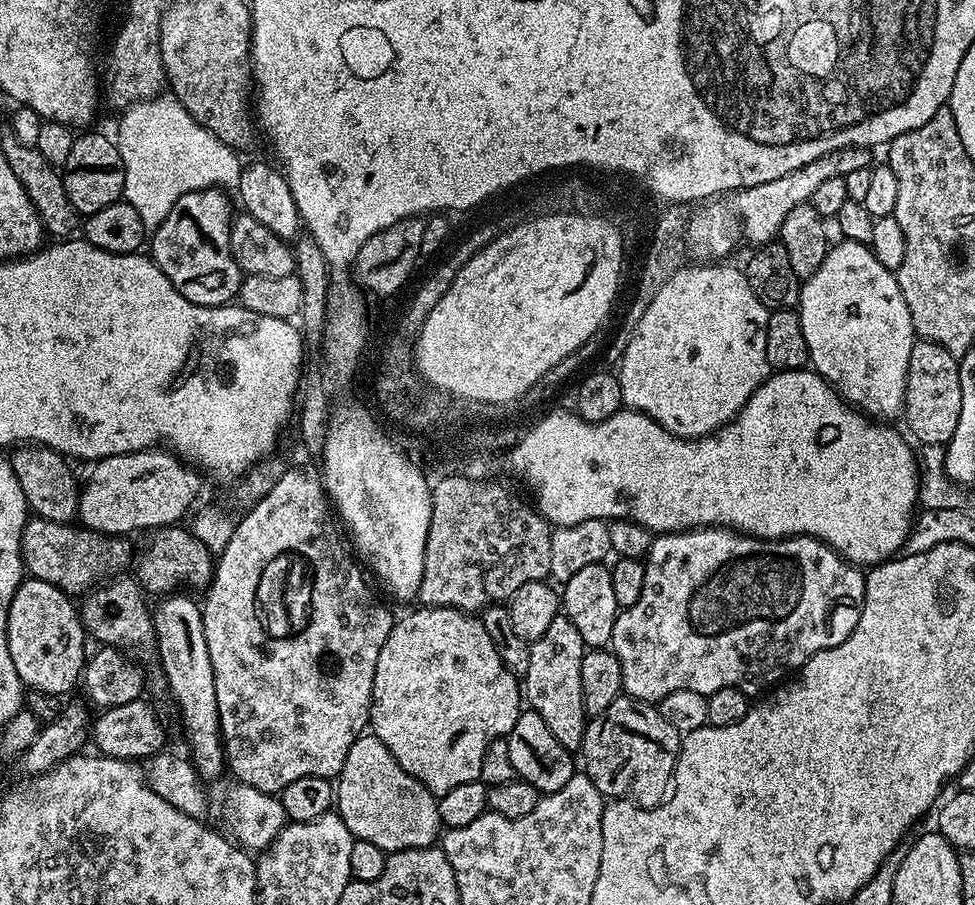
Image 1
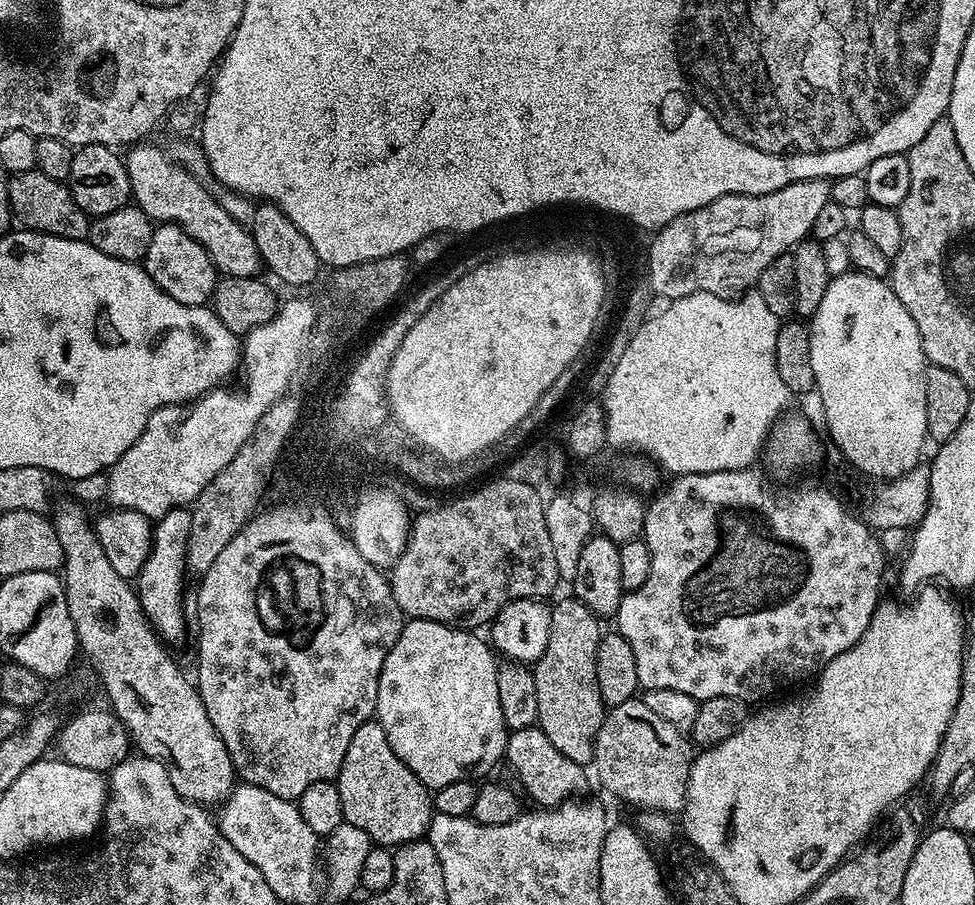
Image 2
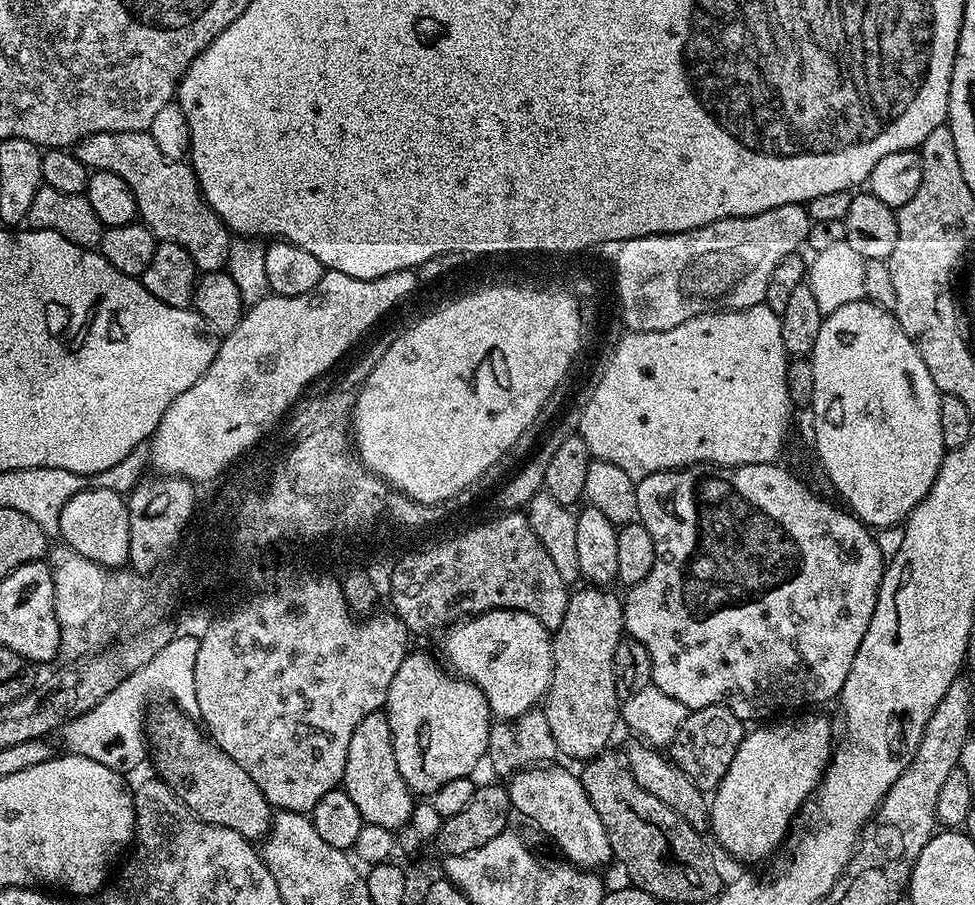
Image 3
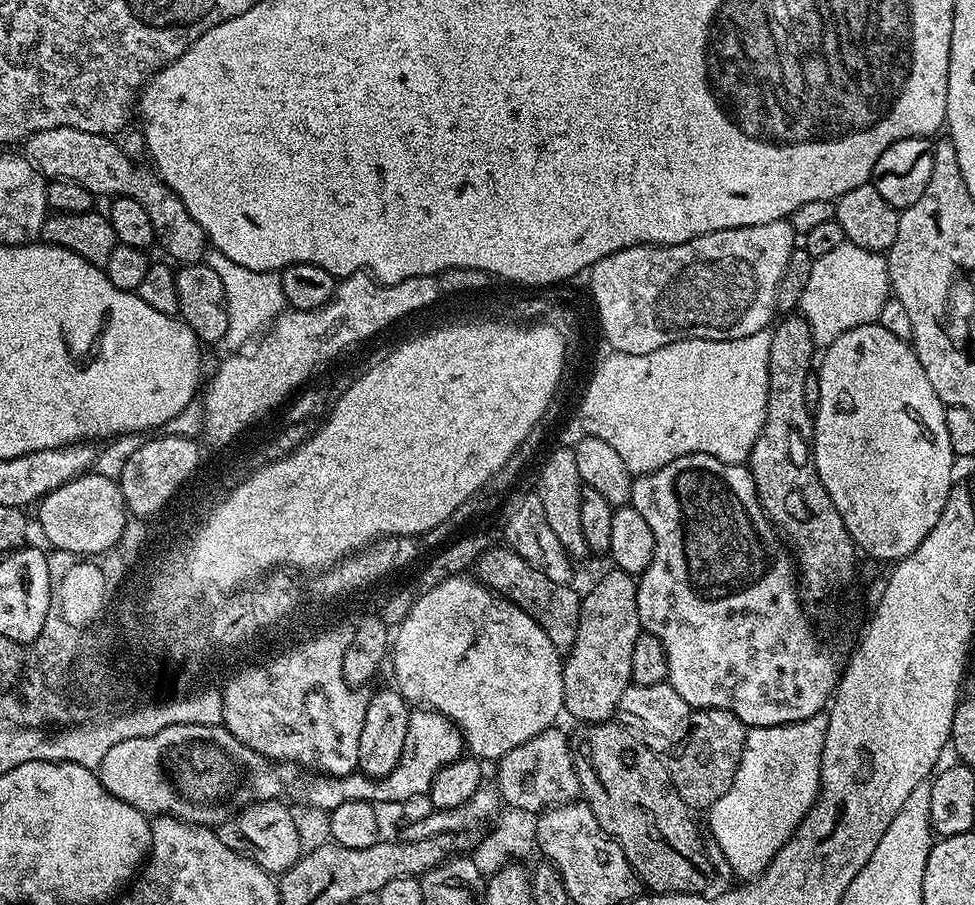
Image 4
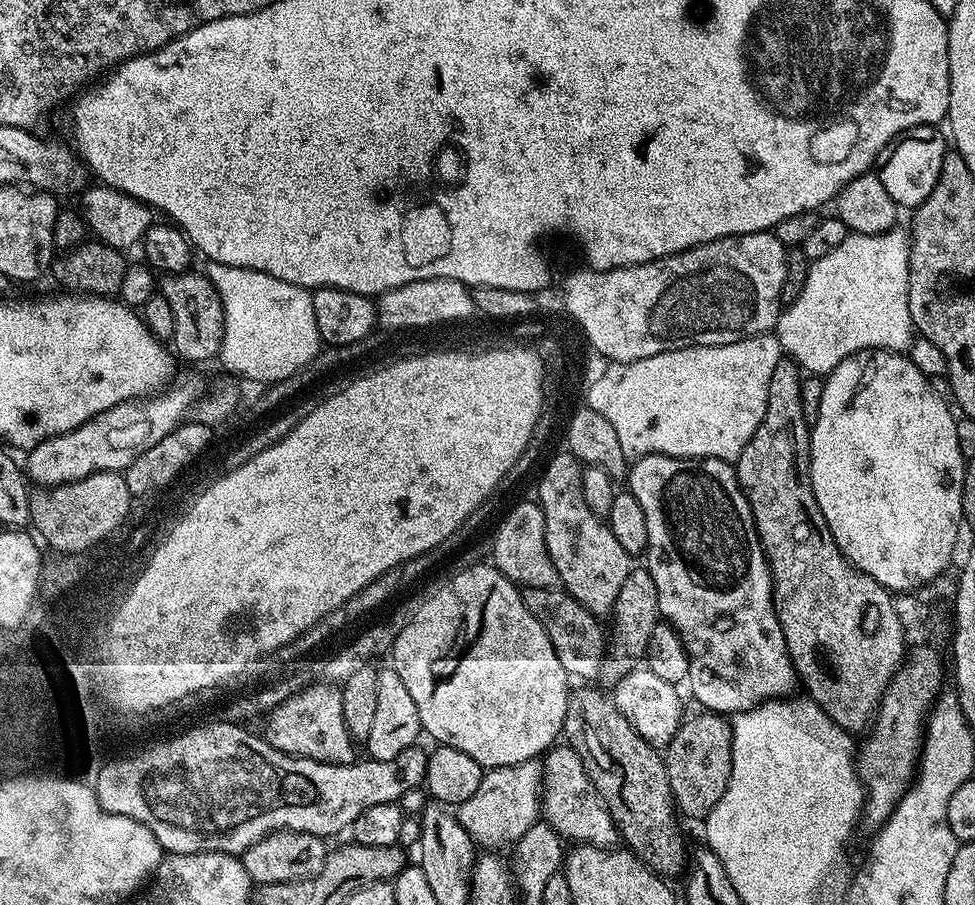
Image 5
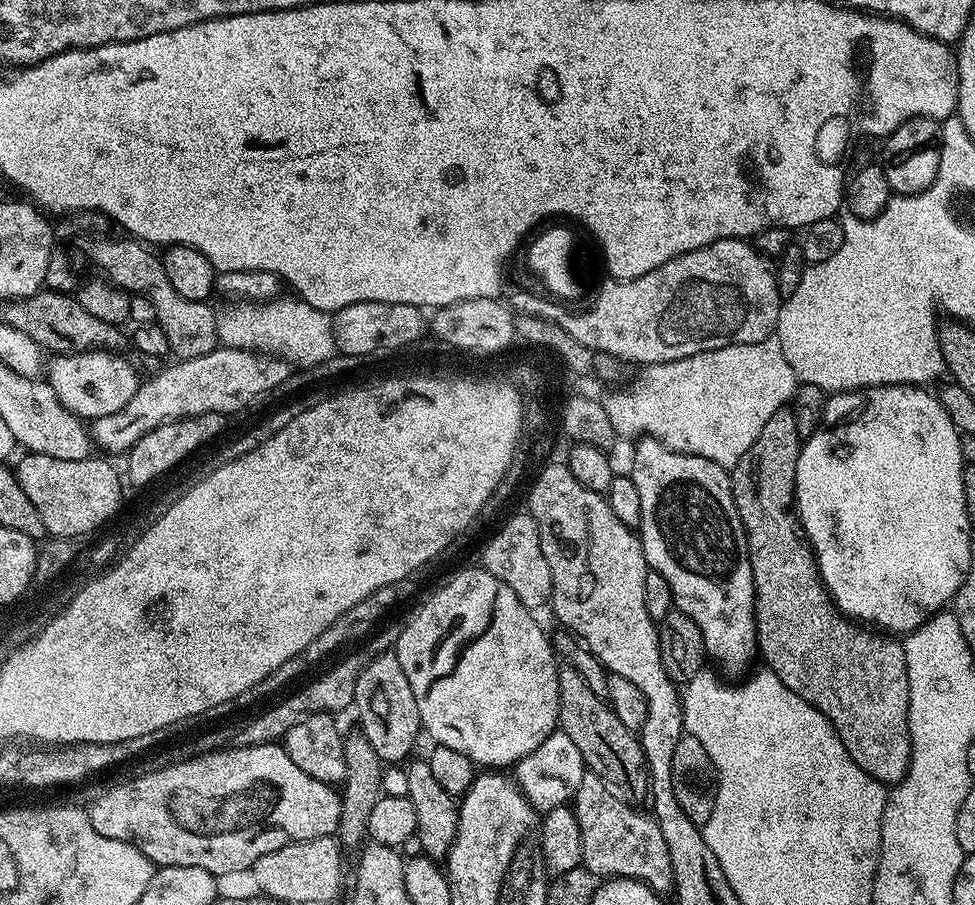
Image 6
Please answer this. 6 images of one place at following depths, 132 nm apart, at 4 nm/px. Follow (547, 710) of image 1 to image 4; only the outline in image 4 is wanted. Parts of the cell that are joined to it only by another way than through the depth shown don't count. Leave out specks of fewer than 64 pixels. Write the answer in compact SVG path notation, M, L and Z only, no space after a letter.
M612 566L609 567L609 572L604 572L596 580L596 585L587 593L583 593L580 601L580 617L578 618L578 638L574 638L574 646L568 649L563 657L564 662L564 682L562 685L562 699L564 702L564 712L567 715L572 715L576 722L585 724L603 724L611 721L616 716L616 707L622 698L622 694L628 689L628 685L632 683L632 675L630 674L630 658L634 654L634 642L638 642L638 634L642 631L640 619L638 618L638 594L636 586L638 583L637 577L626 574L621 568Z

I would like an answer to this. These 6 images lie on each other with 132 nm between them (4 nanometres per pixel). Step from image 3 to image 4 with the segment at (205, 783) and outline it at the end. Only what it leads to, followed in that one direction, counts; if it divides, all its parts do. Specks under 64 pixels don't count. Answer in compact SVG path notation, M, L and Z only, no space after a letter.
M263 800L257 804L250 804L239 809L231 820L215 829L215 834L222 838L222 842L226 842L226 846L230 846L230 850L250 857L255 864L262 866L262 870L283 874L302 856L300 828L287 806L289 807L287 803L280 800Z

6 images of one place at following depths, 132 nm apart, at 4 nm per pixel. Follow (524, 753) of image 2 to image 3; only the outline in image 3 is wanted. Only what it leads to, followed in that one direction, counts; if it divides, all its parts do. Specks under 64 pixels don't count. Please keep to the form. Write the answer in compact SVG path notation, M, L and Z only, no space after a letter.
M537 766L526 768L522 772L515 772L507 781L506 787L510 794L510 802L517 813L520 812L528 820L533 820L558 847L561 848L563 859L569 864L577 865L585 870L600 870L603 864L613 863L610 838L606 838L606 826L602 826L602 818L594 810L586 790L582 786L579 775L574 771L567 772L556 766Z

